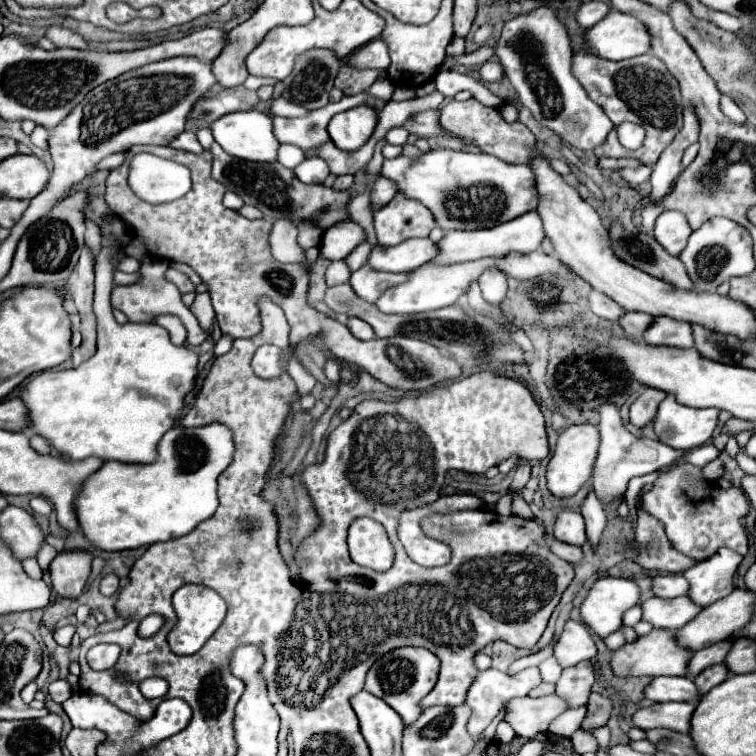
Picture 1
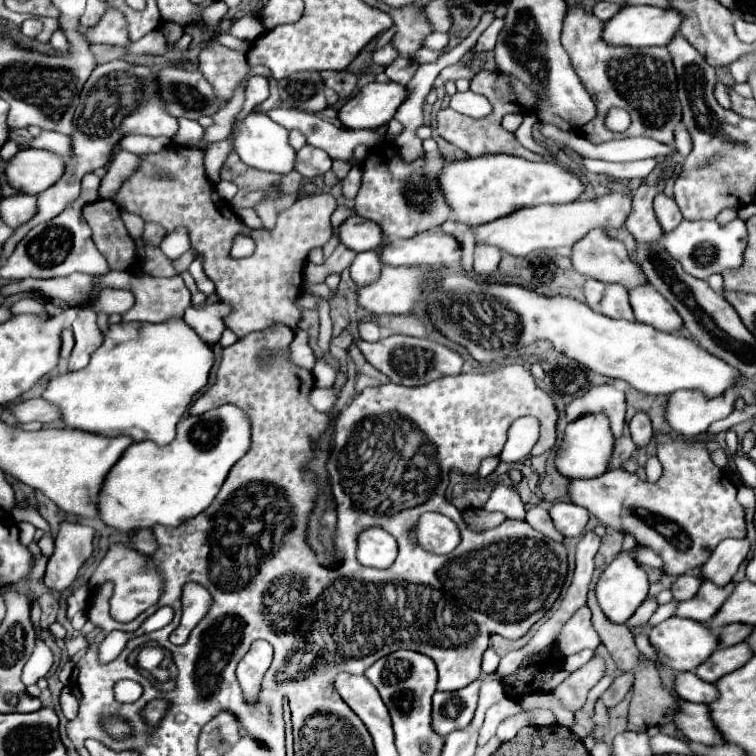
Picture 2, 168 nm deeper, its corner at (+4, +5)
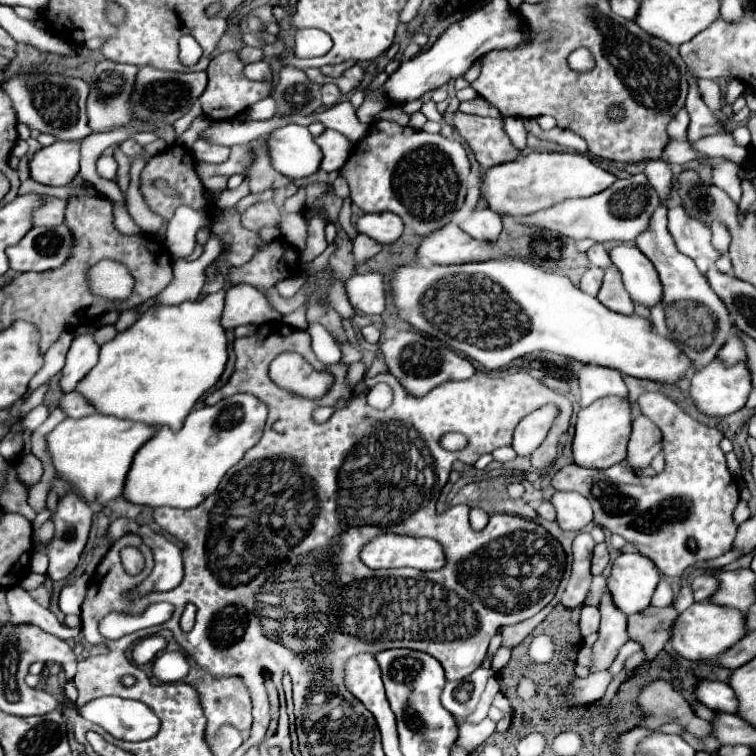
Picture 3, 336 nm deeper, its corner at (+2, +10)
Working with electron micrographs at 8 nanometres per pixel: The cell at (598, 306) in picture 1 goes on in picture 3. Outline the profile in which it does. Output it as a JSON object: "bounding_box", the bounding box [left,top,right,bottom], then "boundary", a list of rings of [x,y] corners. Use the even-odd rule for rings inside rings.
{"bounding_box":[579,267,603,295],"boundary":[[[589,267],[581,281],[579,281],[579,289],[589,293],[589,295],[597,295],[597,289],[601,287],[601,281],[603,281],[603,269],[597,269],[597,267]]]}

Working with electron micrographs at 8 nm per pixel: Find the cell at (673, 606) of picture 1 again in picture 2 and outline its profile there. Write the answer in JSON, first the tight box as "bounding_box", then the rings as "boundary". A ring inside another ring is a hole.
{"bounding_box":[675,582,735,624],"boundary":[[[703,582],[697,596],[677,602],[675,616],[707,624],[715,616],[715,610],[719,610],[721,602],[725,602],[727,594],[731,594],[733,586],[735,582],[731,582],[731,586],[725,586],[725,588],[711,586],[711,582]]]}

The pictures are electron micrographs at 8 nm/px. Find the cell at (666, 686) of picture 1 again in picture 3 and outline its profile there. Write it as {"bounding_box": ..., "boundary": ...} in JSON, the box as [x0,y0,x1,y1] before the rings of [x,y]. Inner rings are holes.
{"bounding_box":[697,681,737,715],"boundary":[[[699,681],[697,683],[697,699],[713,711],[737,715],[737,697],[727,683]]]}

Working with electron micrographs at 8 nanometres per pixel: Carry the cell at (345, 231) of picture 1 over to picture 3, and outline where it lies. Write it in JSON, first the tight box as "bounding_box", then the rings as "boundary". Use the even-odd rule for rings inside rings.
{"bounding_box":[357,213,403,243],"boundary":[[[369,213],[357,219],[357,231],[367,233],[377,243],[395,243],[403,235],[403,221],[395,213]]]}

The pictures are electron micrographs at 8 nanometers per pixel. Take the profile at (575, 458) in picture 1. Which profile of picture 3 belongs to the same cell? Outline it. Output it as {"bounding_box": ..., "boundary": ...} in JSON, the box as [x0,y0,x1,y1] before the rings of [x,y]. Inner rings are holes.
{"bounding_box":[573,397,631,469],"boundary":[[[605,397],[597,399],[589,407],[581,409],[575,425],[573,439],[573,459],[581,467],[605,469],[617,465],[627,455],[627,443],[631,437],[631,403],[623,397]]]}

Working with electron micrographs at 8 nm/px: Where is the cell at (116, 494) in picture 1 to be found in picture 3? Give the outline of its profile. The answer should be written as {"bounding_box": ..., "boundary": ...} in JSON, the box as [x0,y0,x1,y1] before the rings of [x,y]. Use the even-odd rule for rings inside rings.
{"bounding_box":[123,393,267,507],"boundary":[[[239,393],[219,401],[215,407],[191,411],[179,431],[159,427],[155,437],[137,451],[123,495],[131,503],[149,507],[197,507],[217,489],[227,469],[237,465],[245,451],[261,439],[267,413],[267,405],[257,397]]]}

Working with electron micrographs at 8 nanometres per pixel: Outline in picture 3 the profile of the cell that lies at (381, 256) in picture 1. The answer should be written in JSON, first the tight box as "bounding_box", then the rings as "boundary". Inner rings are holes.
{"bounding_box":[419,223,497,265],"boundary":[[[449,223],[441,231],[431,233],[419,247],[419,257],[437,265],[453,265],[465,261],[495,259],[497,249],[491,241],[479,241]]]}

